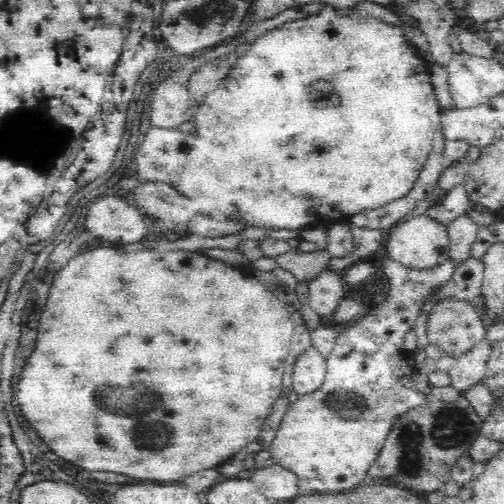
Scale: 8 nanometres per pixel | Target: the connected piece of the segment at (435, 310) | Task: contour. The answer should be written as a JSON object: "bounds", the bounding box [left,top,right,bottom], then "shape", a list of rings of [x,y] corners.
{"bounds":[427,298,488,358],"shape":[[[444,298],[436,300],[435,306],[430,309],[427,321],[427,338],[430,343],[439,346],[446,355],[458,358],[470,348],[474,348],[474,343],[485,338],[488,329],[488,322],[479,308],[474,308],[470,300],[457,300],[454,298]]]}

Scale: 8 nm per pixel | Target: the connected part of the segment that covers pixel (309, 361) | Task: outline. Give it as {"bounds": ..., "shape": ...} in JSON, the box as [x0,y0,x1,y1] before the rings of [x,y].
{"bounds":[292,345,326,396],"shape":[[[312,345],[297,356],[293,363],[292,388],[299,396],[314,392],[322,386],[326,374],[326,359]]]}

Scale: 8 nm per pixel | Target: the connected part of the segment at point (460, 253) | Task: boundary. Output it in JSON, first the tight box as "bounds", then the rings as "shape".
{"bounds":[447,212,480,264],"shape":[[[466,212],[462,216],[456,216],[450,224],[447,224],[450,250],[449,258],[457,264],[462,264],[470,256],[470,248],[474,244],[480,225],[475,224]]]}

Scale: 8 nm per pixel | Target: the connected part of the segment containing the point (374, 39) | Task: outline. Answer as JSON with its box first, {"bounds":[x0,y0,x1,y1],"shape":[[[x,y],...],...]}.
{"bounds":[180,6,441,230],"shape":[[[314,6],[314,8],[320,8],[320,12],[314,14],[314,22],[318,24],[322,22],[324,28],[314,28],[314,32],[310,32],[310,28],[276,28],[266,32],[248,48],[244,56],[238,57],[236,66],[224,78],[224,86],[220,82],[220,86],[197,105],[196,116],[193,117],[196,127],[188,133],[185,132],[196,138],[192,148],[196,164],[186,164],[188,190],[192,190],[192,194],[190,198],[184,196],[184,208],[186,208],[184,216],[188,216],[188,220],[180,220],[182,224],[192,222],[198,216],[212,216],[218,222],[232,220],[232,222],[244,222],[246,227],[251,225],[268,230],[281,228],[296,230],[321,225],[328,228],[334,223],[348,220],[353,214],[392,203],[412,190],[432,150],[434,133],[441,124],[441,112],[430,80],[428,58],[421,55],[406,40],[404,31],[396,25],[368,15],[356,16],[354,10],[334,8],[334,12],[326,12],[325,7]]]}

